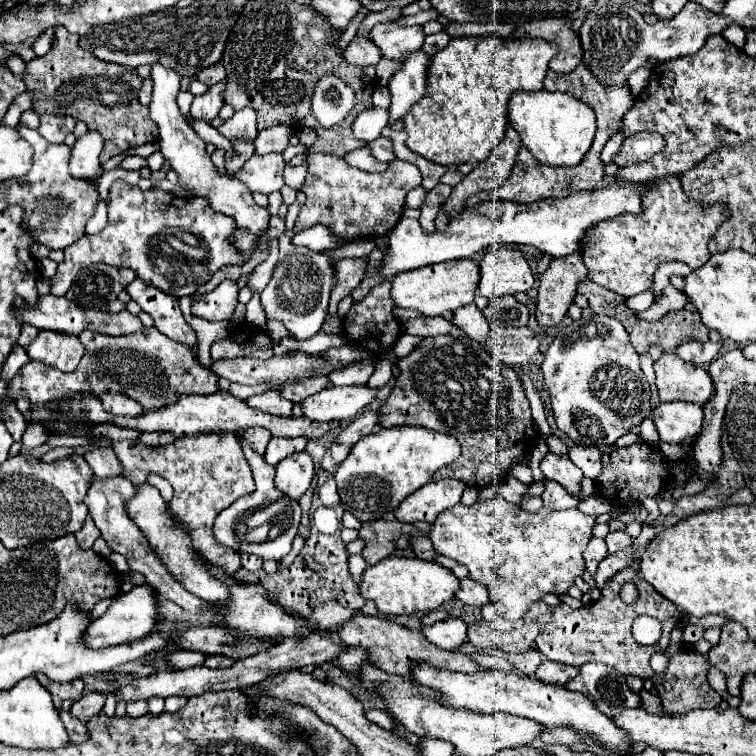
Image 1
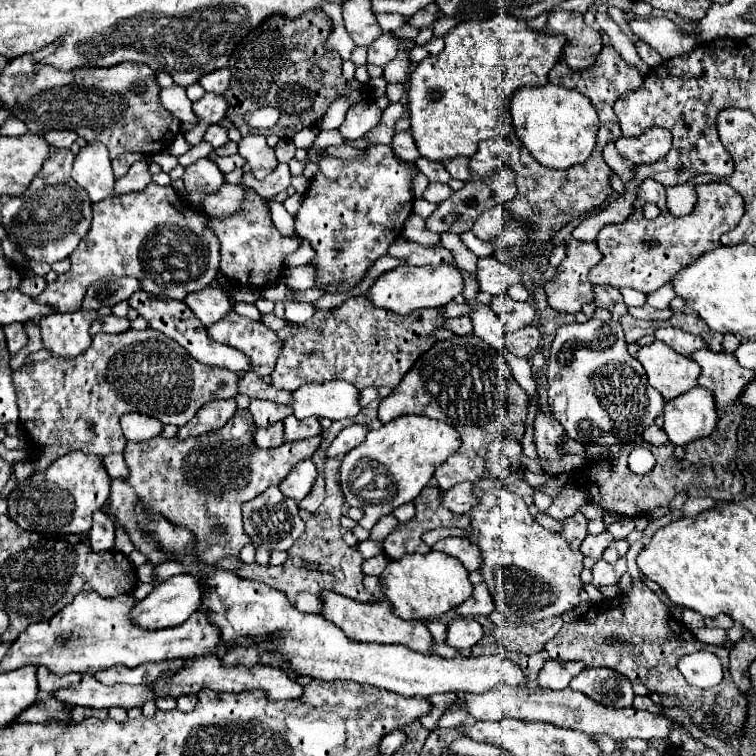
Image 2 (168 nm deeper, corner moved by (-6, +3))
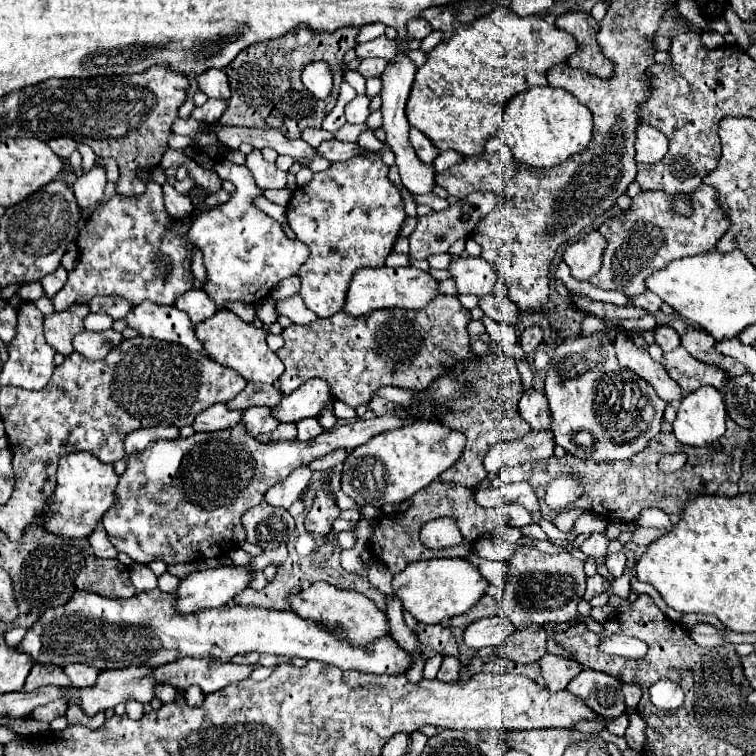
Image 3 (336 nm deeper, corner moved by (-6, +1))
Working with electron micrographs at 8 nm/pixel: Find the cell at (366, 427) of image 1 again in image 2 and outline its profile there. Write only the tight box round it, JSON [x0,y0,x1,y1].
[326,425,368,457]

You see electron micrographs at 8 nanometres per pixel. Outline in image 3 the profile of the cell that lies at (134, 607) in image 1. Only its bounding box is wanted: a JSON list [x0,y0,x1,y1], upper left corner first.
[174,565,250,615]

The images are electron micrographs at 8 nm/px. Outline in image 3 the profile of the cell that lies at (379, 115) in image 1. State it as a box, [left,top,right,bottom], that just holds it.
[346,95,370,123]

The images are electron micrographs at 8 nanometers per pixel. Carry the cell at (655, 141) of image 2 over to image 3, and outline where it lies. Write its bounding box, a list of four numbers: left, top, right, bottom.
[636,125,668,163]

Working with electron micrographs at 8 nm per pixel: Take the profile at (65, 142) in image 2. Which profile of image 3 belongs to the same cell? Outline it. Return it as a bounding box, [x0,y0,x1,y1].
[48,137,76,159]

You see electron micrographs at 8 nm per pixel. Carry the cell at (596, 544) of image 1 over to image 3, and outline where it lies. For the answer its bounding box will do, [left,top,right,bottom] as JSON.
[580,533,608,559]

